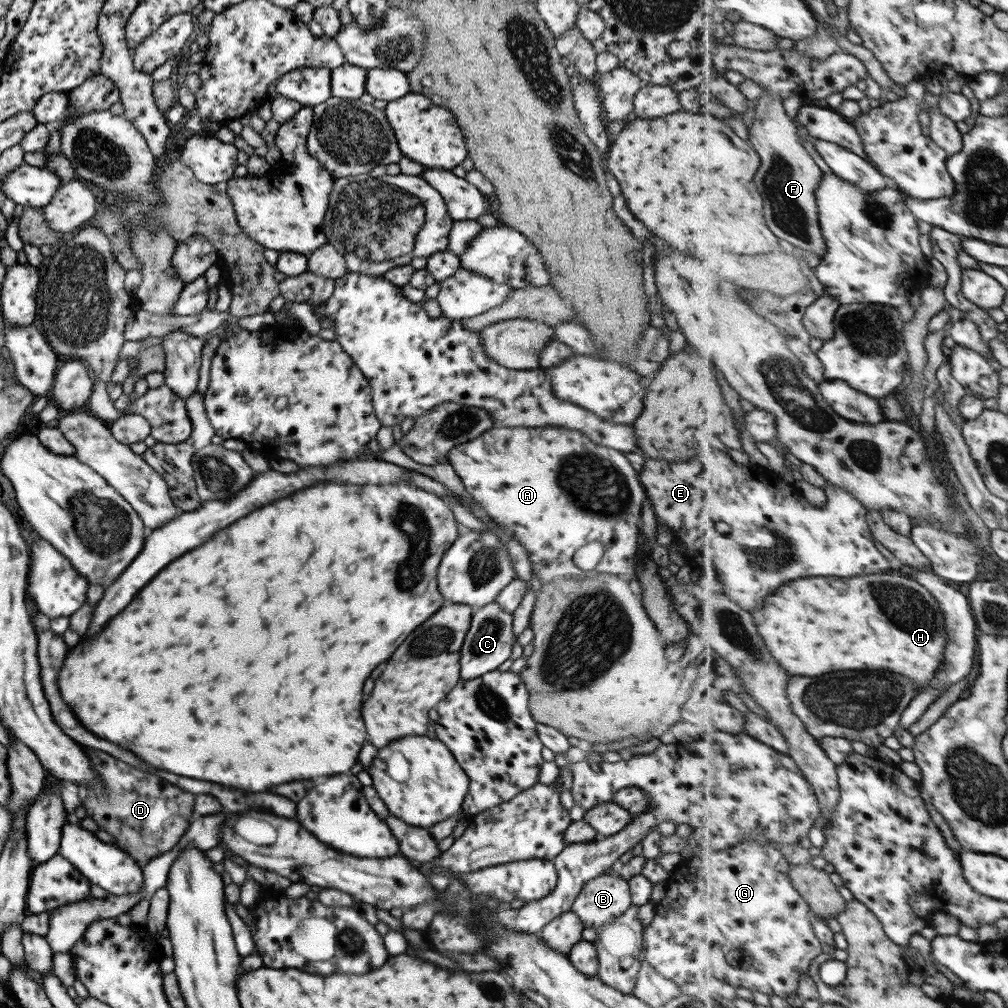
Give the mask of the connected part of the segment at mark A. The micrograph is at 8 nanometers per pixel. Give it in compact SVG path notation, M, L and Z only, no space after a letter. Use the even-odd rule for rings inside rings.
M493 426L477 438L453 446L445 461L451 464L465 490L487 516L513 532L514 539L527 552L532 573L542 584L562 576L592 573L609 573L626 581L635 579L634 557L641 542L641 506L646 494L637 481L638 473L622 452L593 444L583 433L565 427ZM593 540L603 544L605 552L597 568L584 573L573 564L571 556L577 548Z

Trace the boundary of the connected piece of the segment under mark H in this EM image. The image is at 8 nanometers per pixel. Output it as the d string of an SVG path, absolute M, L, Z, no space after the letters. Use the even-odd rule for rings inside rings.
M894 571L847 578L801 578L781 586L765 598L763 608L751 612L759 634L773 658L791 676L819 676L835 670L889 668L913 678L919 688L927 689L945 659L945 614L928 588Z

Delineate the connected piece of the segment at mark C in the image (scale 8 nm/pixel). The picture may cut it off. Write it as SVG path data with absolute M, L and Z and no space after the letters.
M494 600L481 606L471 615L470 627L465 633L459 657L459 678L471 680L495 670L501 662L511 656L511 647L514 646L516 637L511 630L513 616L503 612Z

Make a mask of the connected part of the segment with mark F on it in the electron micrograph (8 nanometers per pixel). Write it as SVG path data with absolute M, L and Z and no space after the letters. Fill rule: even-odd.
M763 86L761 88L762 95L756 99L757 115L748 128L748 140L751 140L751 144L755 146L763 160L757 172L757 188L761 196L767 200L765 208L767 224L771 224L771 230L781 240L786 240L795 248L805 249L822 259L827 253L827 242L823 238L819 204L815 193L821 183L823 172L799 140L797 126L793 118L785 112L783 97L773 95Z

